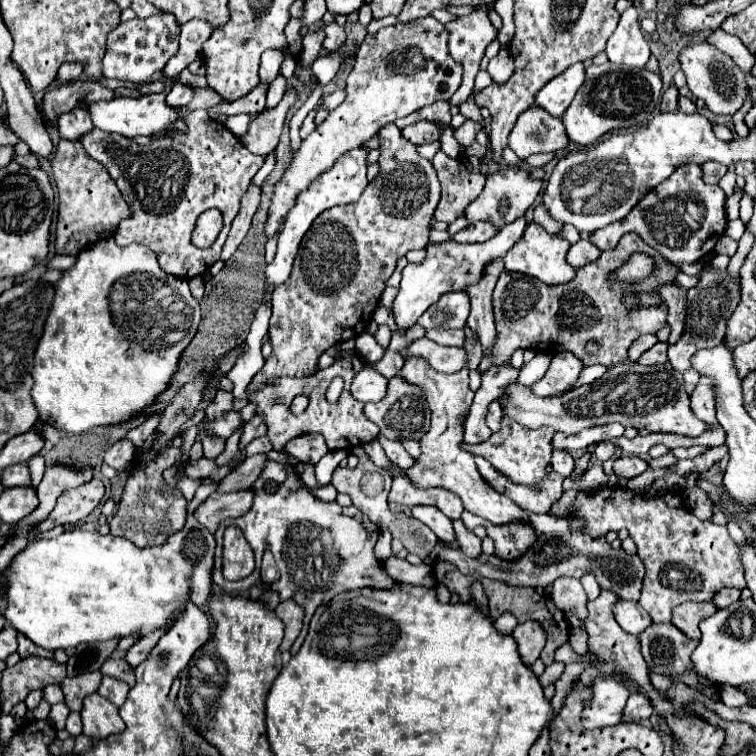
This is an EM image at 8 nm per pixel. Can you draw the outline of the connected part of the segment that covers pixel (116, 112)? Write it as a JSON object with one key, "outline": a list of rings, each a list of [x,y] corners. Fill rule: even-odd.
{"outline":[[[149,94],[149,96],[137,96],[137,98],[123,96],[123,98],[115,98],[113,102],[95,102],[87,106],[87,112],[95,128],[109,134],[121,134],[127,138],[151,136],[153,132],[163,130],[177,120],[177,110],[167,108],[165,94]]]}

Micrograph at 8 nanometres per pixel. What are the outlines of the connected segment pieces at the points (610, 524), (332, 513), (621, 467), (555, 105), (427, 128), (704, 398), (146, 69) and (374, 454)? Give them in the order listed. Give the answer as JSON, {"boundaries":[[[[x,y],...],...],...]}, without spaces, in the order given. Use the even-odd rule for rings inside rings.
{"boundaries":[[[[605,486],[595,492],[579,492],[573,506],[565,512],[569,530],[591,538],[603,536],[607,530],[629,530],[629,536],[637,544],[637,556],[645,564],[639,604],[653,622],[671,622],[671,608],[687,600],[713,600],[721,588],[743,588],[745,582],[741,552],[727,528],[699,520],[683,502],[683,490],[671,488],[661,496],[645,496],[627,488]]],[[[271,460],[267,468],[263,470],[263,476],[253,484],[255,490],[255,504],[253,508],[235,520],[223,520],[219,524],[219,530],[215,532],[215,566],[211,572],[211,578],[217,586],[221,586],[229,594],[245,594],[253,584],[261,582],[259,568],[261,568],[261,556],[265,552],[265,546],[271,548],[275,562],[281,572],[281,580],[271,584],[269,590],[279,592],[281,600],[295,600],[303,604],[305,608],[305,620],[303,630],[295,644],[291,646],[291,656],[295,656],[307,636],[309,620],[315,614],[315,610],[321,604],[327,604],[333,596],[357,588],[393,588],[395,580],[385,572],[383,564],[377,560],[373,546],[377,542],[379,530],[365,530],[363,517],[355,506],[343,508],[337,502],[321,502],[315,496],[311,496],[307,490],[289,492],[285,488],[277,488],[273,494],[265,490],[267,482],[281,484],[285,480],[285,470]],[[227,526],[237,526],[243,530],[245,540],[249,542],[251,550],[255,552],[255,570],[251,576],[237,580],[237,582],[225,582],[221,574],[221,552],[223,552],[223,532]]],[[[625,456],[625,458],[619,458],[615,464],[613,464],[613,472],[619,476],[619,478],[635,478],[639,474],[643,474],[647,470],[647,462],[643,458],[637,458],[637,456]]],[[[573,64],[563,74],[555,76],[551,82],[547,82],[537,94],[535,94],[535,106],[543,108],[551,116],[561,116],[567,110],[567,104],[571,104],[575,92],[581,88],[585,80],[585,68],[583,64]]],[[[419,122],[419,124],[411,124],[407,128],[403,128],[403,136],[405,140],[409,140],[411,144],[429,144],[439,140],[443,128],[439,128],[439,124],[429,124],[429,122]]],[[[701,376],[695,390],[691,392],[691,410],[695,412],[695,416],[707,424],[711,424],[711,428],[719,426],[719,422],[715,420],[715,392],[713,392],[713,380],[707,376]]],[[[155,14],[147,20],[129,20],[119,24],[107,38],[107,52],[103,56],[103,76],[127,82],[143,82],[157,70],[163,70],[167,60],[179,48],[179,22],[171,14]]],[[[371,440],[371,442],[369,442],[367,446],[363,446],[363,448],[365,448],[367,456],[369,456],[377,466],[381,466],[381,468],[391,466],[391,462],[387,460],[387,456],[385,456],[385,452],[383,452],[383,448],[381,448],[379,440]]]]}

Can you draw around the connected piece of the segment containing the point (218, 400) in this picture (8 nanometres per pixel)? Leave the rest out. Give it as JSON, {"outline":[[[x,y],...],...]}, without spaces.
{"outline":[[[219,390],[219,392],[215,394],[215,400],[207,406],[205,416],[213,420],[215,416],[223,416],[223,414],[229,412],[229,410],[231,410],[231,392],[223,392],[223,390]]]}

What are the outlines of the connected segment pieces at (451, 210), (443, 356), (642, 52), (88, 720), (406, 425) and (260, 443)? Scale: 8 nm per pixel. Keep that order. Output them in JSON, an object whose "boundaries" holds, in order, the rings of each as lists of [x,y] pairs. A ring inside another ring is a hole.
{"boundaries":[[[[441,150],[431,158],[431,164],[441,184],[441,202],[433,218],[451,224],[481,194],[485,176],[479,172],[467,170],[463,156],[449,158]]],[[[427,338],[415,340],[411,346],[401,350],[399,354],[405,360],[407,358],[423,358],[423,360],[427,360],[427,364],[433,370],[443,372],[443,374],[453,374],[453,372],[459,372],[461,368],[467,366],[467,352],[463,348],[441,346],[441,344],[435,344]]],[[[629,6],[619,20],[615,34],[609,38],[605,54],[613,64],[625,64],[631,68],[643,68],[651,56],[649,44],[639,28],[637,8]]],[[[93,692],[83,700],[83,734],[95,740],[101,740],[109,734],[117,734],[123,730],[125,722],[119,716],[119,708],[111,704],[107,698]]],[[[403,378],[389,380],[387,396],[375,404],[367,404],[365,412],[367,412],[367,418],[379,426],[381,436],[389,440],[409,440],[409,438],[417,440],[423,432],[427,432],[429,428],[427,420],[431,420],[431,410],[425,400],[425,394],[421,394],[421,390],[415,384],[409,384]],[[393,428],[397,428],[397,432],[393,432]]],[[[267,436],[255,438],[255,440],[247,446],[247,454],[265,454],[265,452],[271,452],[271,450],[273,450],[273,444],[269,442]]]]}

